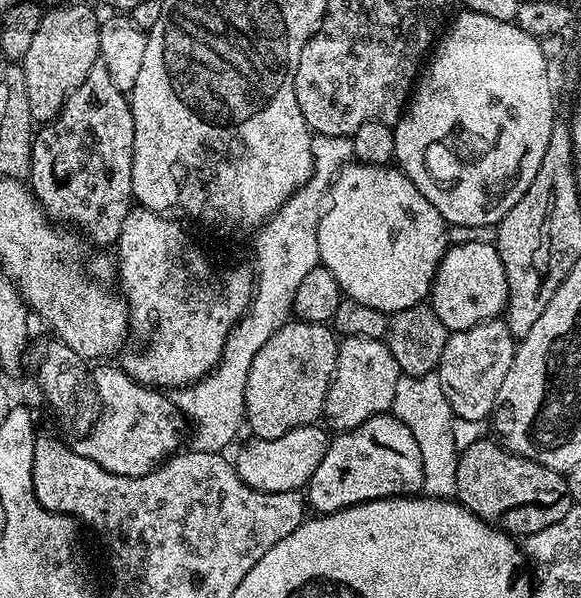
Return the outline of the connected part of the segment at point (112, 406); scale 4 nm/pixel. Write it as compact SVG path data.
M108 364L97 365L100 367L94 370L100 414L92 429L79 439L78 449L82 456L106 468L106 472L135 478L146 476L181 449L180 429L186 426L186 419L167 393L135 382L119 365L104 365Z

